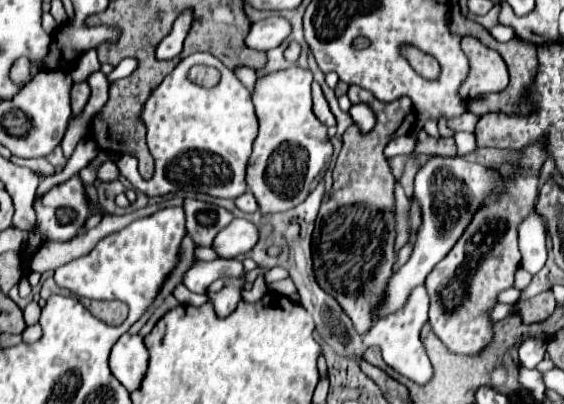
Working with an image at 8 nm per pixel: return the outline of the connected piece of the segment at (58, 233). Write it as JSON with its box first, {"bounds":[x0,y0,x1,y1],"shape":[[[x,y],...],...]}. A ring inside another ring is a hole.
{"bounds":[36,175,88,240],"shape":[[[79,175],[50,188],[46,194],[36,198],[38,228],[50,240],[72,240],[84,220],[88,218],[88,202],[82,192]]]}

